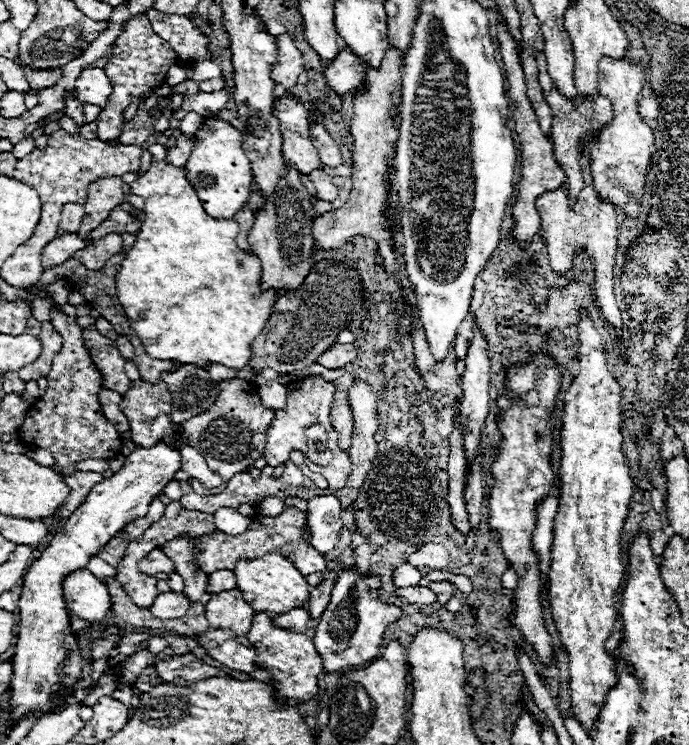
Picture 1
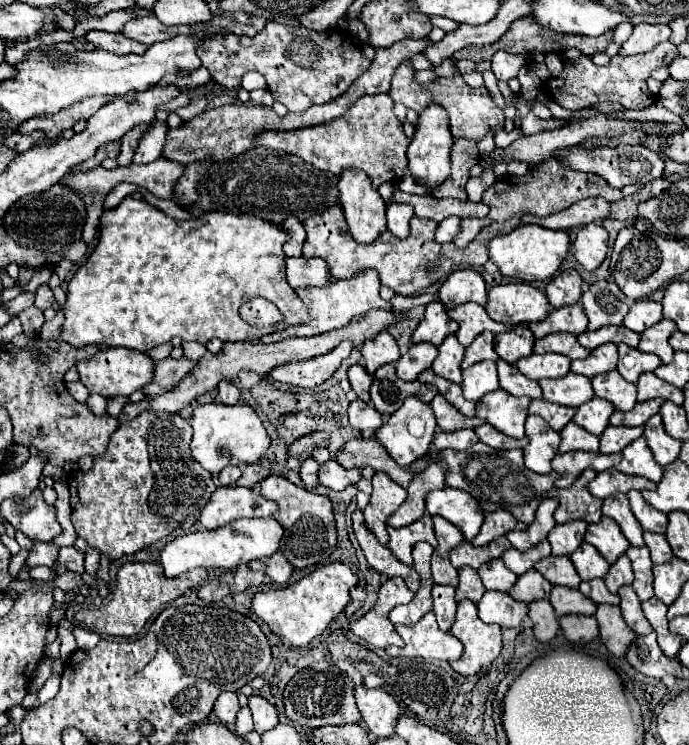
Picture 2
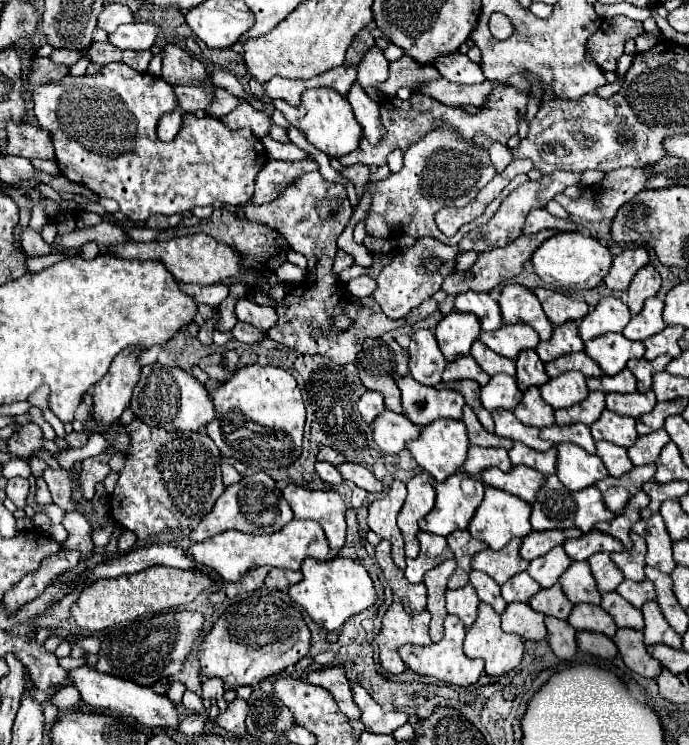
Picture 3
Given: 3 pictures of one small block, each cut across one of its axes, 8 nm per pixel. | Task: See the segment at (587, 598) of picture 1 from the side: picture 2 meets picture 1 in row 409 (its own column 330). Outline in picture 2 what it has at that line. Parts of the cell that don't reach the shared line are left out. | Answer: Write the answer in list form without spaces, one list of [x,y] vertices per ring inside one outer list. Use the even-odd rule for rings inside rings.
[[[328,564],[316,568],[302,580],[288,584],[278,590],[258,592],[252,598],[252,610],[260,620],[264,620],[270,630],[288,646],[306,646],[312,638],[322,634],[328,622],[338,616],[350,602],[350,588],[358,584],[358,578],[344,564]],[[286,590],[286,592],[284,592]]]

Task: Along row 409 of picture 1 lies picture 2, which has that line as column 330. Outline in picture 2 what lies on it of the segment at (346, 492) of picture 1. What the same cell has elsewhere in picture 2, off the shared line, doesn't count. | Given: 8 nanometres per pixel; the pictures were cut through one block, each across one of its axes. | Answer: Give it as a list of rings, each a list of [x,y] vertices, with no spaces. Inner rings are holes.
[[[342,342],[330,354],[318,356],[318,358],[308,358],[302,362],[290,362],[276,366],[268,378],[274,382],[290,384],[290,386],[302,386],[302,388],[316,388],[316,384],[308,382],[326,382],[338,368],[344,358],[348,358],[350,350],[354,348],[352,342]]]

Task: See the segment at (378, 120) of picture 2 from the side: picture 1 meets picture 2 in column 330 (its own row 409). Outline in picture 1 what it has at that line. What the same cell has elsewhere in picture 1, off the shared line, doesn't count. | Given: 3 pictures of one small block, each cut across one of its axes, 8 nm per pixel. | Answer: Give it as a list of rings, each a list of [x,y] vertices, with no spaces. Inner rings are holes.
[[[134,380],[130,384],[130,390],[122,396],[120,408],[122,408],[122,412],[128,418],[130,438],[132,438],[132,442],[136,446],[150,448],[158,440],[170,440],[172,438],[172,434],[174,434],[172,422],[170,422],[172,398],[170,398],[170,392],[168,392],[166,382],[158,380],[158,384],[144,384],[144,380]]]

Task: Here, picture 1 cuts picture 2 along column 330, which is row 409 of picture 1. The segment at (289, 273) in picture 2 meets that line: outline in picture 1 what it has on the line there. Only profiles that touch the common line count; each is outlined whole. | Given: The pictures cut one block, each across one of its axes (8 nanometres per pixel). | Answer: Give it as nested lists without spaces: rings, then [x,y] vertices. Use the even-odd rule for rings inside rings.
[[[268,380],[266,384],[258,386],[258,394],[262,404],[266,404],[266,408],[282,410],[286,406],[286,386],[276,380]]]

